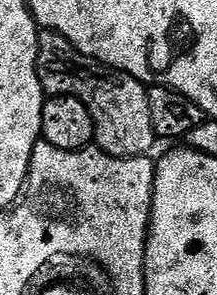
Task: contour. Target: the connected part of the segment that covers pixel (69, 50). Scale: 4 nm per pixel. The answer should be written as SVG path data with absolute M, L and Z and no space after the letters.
M52 31L42 32L37 38L37 74L49 97L74 97L87 107L87 111L91 111L91 119L95 123L95 145L102 153L112 157L143 157L154 152L153 144L158 144L159 138L155 127L151 127L149 89L142 82L83 55L67 38Z

